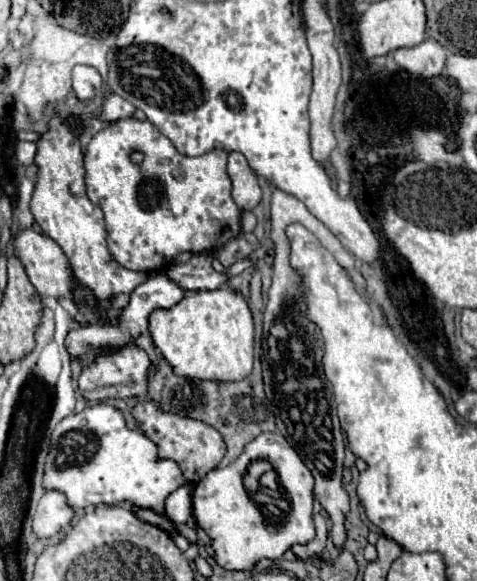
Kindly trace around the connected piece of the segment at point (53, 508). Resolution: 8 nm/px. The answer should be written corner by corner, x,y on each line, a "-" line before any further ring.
48,491
38,503
32,531
38,539
48,539
58,535
70,525
74,511
66,505
66,497
58,491

